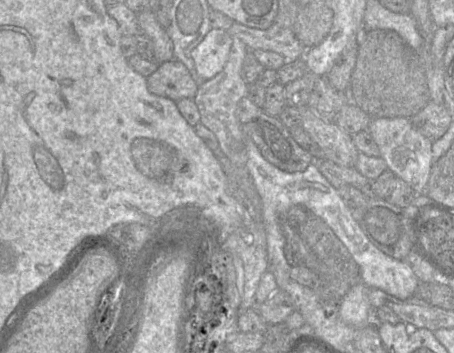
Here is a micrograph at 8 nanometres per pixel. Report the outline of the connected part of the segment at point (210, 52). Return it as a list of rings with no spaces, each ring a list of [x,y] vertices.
[[[212,28],[203,40],[193,49],[197,75],[209,80],[221,72],[229,58],[232,36],[227,30]]]

